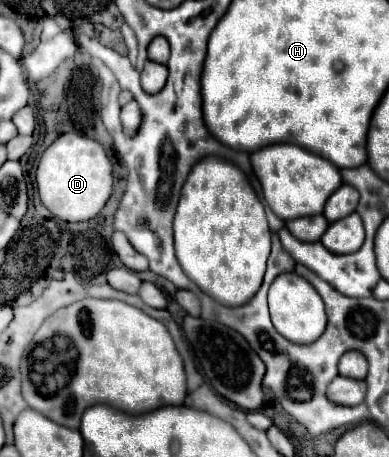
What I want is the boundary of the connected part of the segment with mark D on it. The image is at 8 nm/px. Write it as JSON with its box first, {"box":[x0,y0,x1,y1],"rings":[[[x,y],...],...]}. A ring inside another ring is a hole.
{"box":[37,132,113,222],"rings":[[[77,132],[61,134],[41,156],[37,166],[37,188],[43,206],[65,222],[83,222],[99,214],[113,190],[111,160],[105,148]]]}

